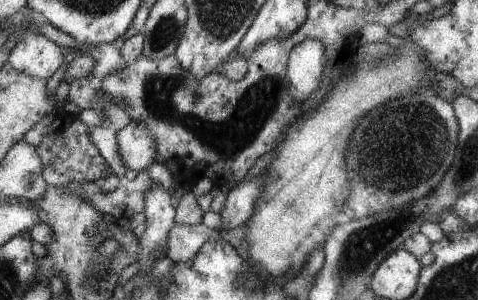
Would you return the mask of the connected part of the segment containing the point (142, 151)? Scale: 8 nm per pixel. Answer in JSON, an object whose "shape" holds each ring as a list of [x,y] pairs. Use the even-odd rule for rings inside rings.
{"shape":[[[130,122],[116,134],[118,153],[126,169],[141,172],[154,163],[158,145],[145,125]]]}

